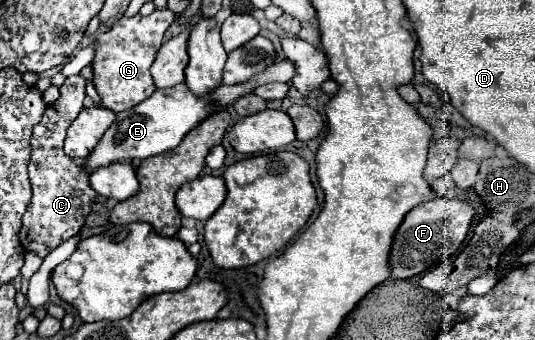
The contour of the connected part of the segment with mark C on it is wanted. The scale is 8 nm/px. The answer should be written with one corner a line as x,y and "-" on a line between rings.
81,74
67,76
65,84
61,86
59,100
53,102
51,106
55,112
44,112
41,122
33,128
33,136
31,136
33,154
29,164
33,198
23,214
23,228
19,238
25,250
37,252
37,256
41,258
45,258
51,250
55,250
71,236
79,234
85,216
89,214
91,204
97,198
97,194
89,186
89,176
81,172
81,166
77,166
69,156
63,154
65,130
81,112
83,98
85,98
85,78

